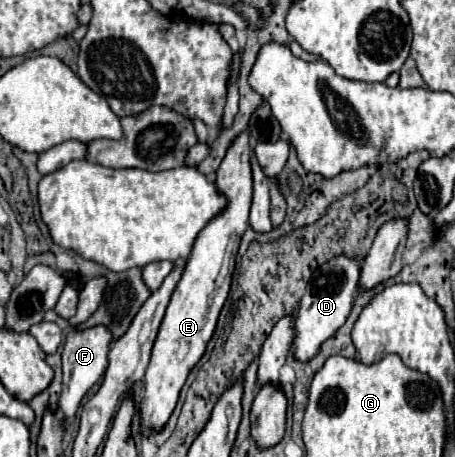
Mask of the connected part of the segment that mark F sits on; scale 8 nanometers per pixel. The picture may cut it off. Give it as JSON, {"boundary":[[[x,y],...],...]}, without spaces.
{"boundary":[[[48,311],[46,321],[56,321],[62,331],[66,333],[66,343],[64,343],[64,351],[62,351],[62,369],[64,369],[64,381],[62,381],[62,395],[60,395],[60,409],[66,417],[66,421],[70,423],[70,419],[74,417],[82,397],[88,393],[88,389],[102,377],[102,373],[106,371],[108,365],[108,351],[110,351],[110,343],[112,343],[112,331],[106,325],[96,325],[90,329],[76,329],[72,327],[66,319],[62,319],[60,315],[56,315],[54,311]]]}

